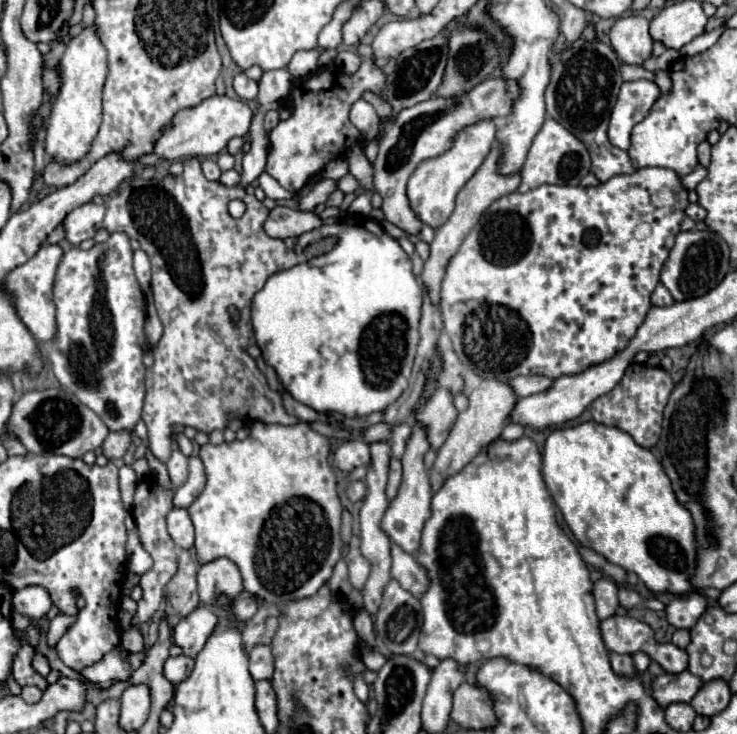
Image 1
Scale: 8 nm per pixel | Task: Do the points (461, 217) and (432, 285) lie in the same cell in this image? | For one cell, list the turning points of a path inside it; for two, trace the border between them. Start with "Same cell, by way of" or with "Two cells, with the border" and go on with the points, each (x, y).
Same cell, by way of (443, 255)

